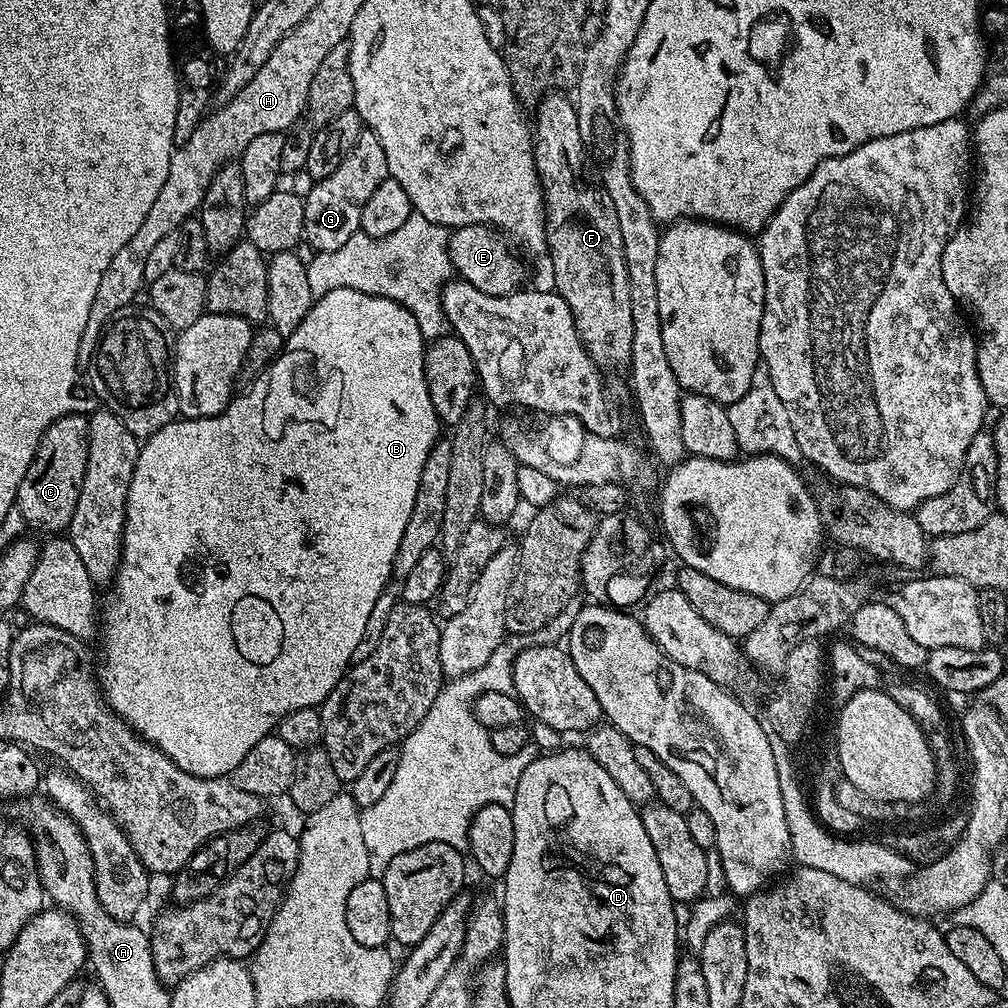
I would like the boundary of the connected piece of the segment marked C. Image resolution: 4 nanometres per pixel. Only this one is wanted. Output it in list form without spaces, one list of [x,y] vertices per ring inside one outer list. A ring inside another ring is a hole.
[[[79,411],[55,420],[42,434],[38,442],[38,450],[30,462],[30,470],[26,470],[26,478],[22,478],[22,486],[18,486],[18,494],[14,508],[21,512],[25,525],[36,532],[44,534],[60,534],[67,529],[70,518],[74,518],[74,506],[78,506],[78,494],[82,490],[82,482],[86,478],[86,462],[88,461],[88,416]]]

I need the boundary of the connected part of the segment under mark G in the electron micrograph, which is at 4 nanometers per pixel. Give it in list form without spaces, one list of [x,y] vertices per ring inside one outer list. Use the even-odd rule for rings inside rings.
[[[370,131],[364,133],[354,142],[354,150],[346,154],[346,158],[338,165],[338,170],[330,174],[330,178],[322,178],[315,181],[310,194],[304,197],[304,240],[312,247],[313,253],[333,252],[346,246],[355,232],[360,231],[360,219],[362,218],[362,206],[366,206],[370,194],[382,186],[384,180],[389,179],[388,167],[386,166],[386,154],[382,150],[382,142]]]

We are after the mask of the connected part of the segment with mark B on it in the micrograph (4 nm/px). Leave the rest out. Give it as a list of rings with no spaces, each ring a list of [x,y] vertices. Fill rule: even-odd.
[[[339,288],[330,290],[330,294],[319,297],[313,303],[312,308],[306,314],[302,326],[294,330],[294,334],[286,337],[287,350],[280,353],[273,360],[271,366],[257,376],[251,388],[241,391],[233,398],[223,412],[217,416],[207,416],[190,420],[177,418],[170,421],[162,430],[158,430],[153,436],[147,437],[141,443],[138,462],[134,466],[134,478],[130,478],[130,490],[126,494],[126,518],[124,519],[124,537],[120,547],[120,566],[116,569],[115,577],[110,585],[108,597],[102,600],[102,636],[104,632],[104,661],[98,664],[98,679],[104,694],[104,700],[112,707],[112,711],[128,723],[142,740],[147,740],[156,748],[166,754],[186,774],[194,774],[202,778],[224,778],[250,754],[258,742],[262,742],[264,736],[273,735],[274,729],[279,725],[280,719],[294,710],[303,708],[316,708],[324,703],[324,700],[334,690],[336,683],[344,677],[352,664],[354,650],[358,650],[358,641],[366,630],[366,618],[370,618],[370,610],[374,610],[374,602],[378,602],[378,594],[382,594],[384,588],[389,587],[393,579],[392,563],[394,554],[398,554],[398,542],[402,542],[402,533],[406,531],[406,522],[410,518],[410,510],[414,510],[414,498],[418,498],[418,478],[422,478],[422,466],[426,466],[428,450],[432,448],[438,439],[436,427],[438,421],[436,411],[430,402],[430,390],[426,386],[426,374],[424,373],[424,350],[426,341],[422,330],[418,330],[418,322],[414,322],[414,314],[403,308],[398,302],[381,296],[362,294],[358,290]]]

